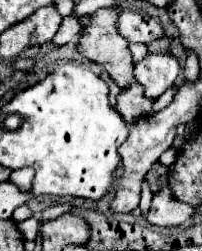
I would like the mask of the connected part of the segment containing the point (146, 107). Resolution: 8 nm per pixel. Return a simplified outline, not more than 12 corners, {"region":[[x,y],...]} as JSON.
{"region":[[136,82],[116,98],[128,124],[148,116],[154,100],[144,100]]}

